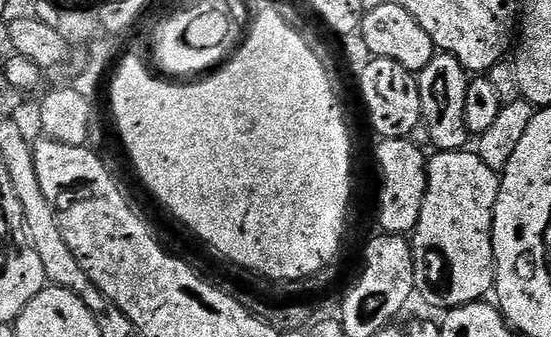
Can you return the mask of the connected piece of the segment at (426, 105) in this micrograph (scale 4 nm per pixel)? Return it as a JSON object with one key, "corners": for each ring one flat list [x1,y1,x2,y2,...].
{"corners":[[436,54,418,73,420,85,420,114,423,126,428,126,428,139,436,151,463,151,469,146,470,132,466,125,466,89,469,72,452,55]]}

